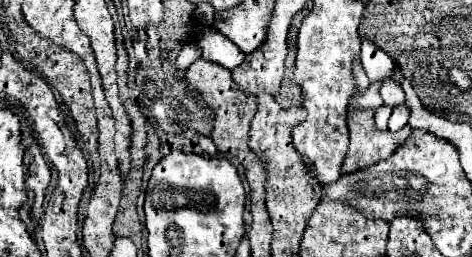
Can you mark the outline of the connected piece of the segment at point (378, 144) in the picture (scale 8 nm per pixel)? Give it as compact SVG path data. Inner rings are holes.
M349 108L347 112L347 124L351 132L351 144L343 162L343 174L345 172L355 172L357 168L365 168L369 164L381 162L389 158L401 142L407 140L411 128L401 128L399 132L379 132L373 116L375 110L359 110L359 108Z

